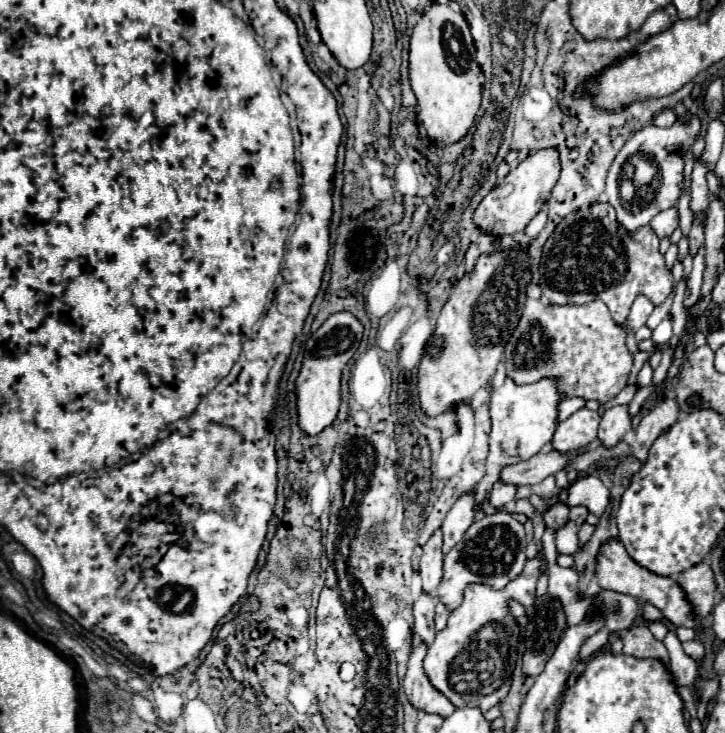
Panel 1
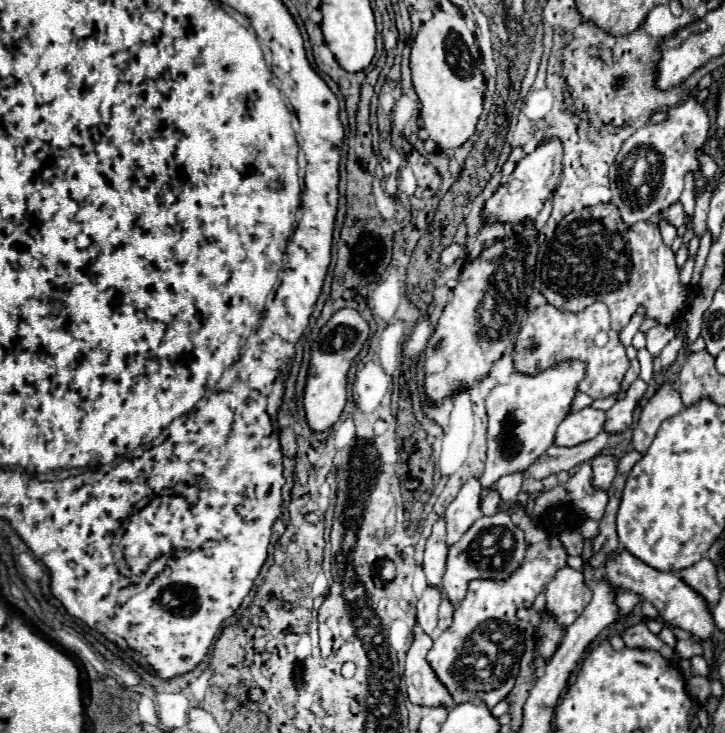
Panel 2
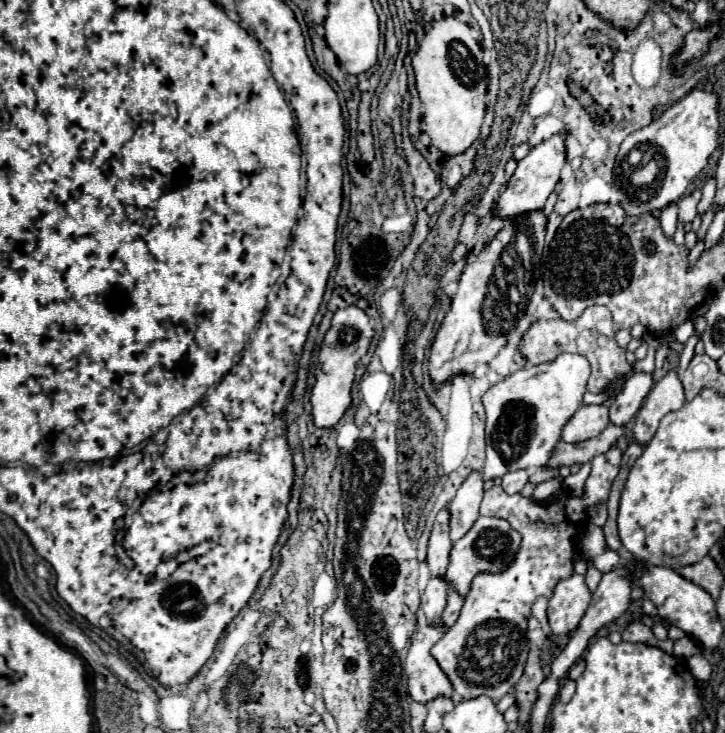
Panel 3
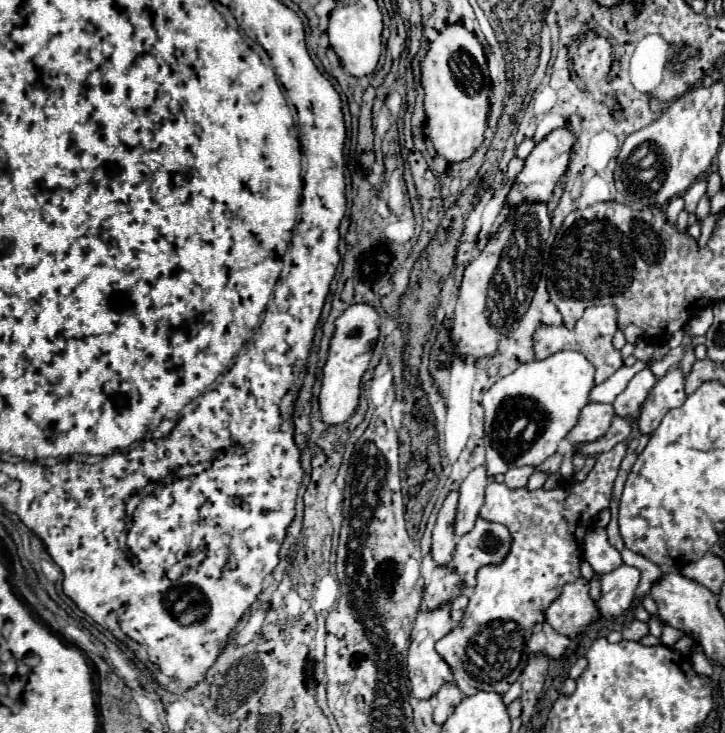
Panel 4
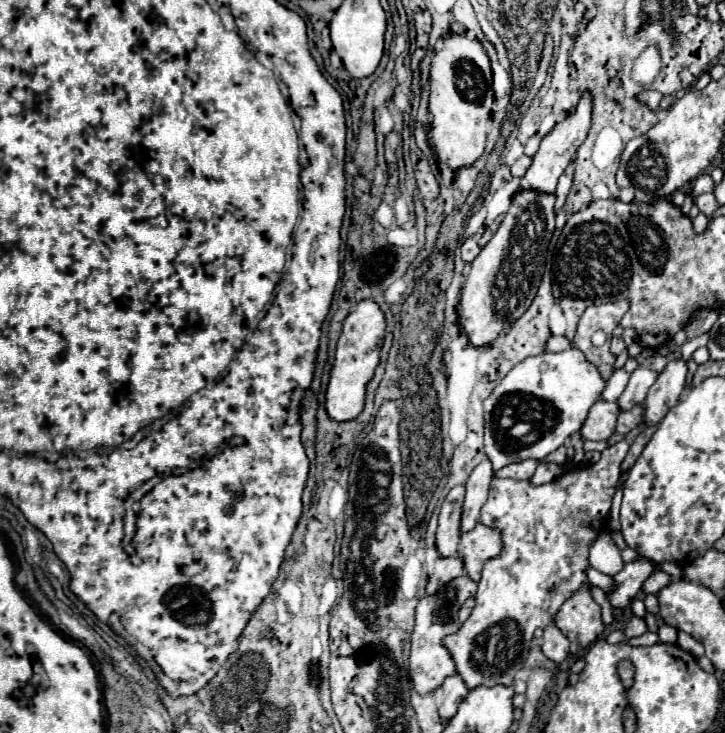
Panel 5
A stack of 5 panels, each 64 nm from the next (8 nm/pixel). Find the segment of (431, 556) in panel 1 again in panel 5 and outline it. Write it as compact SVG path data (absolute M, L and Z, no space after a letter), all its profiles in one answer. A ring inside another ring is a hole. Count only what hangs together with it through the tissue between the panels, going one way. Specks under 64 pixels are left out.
M456 486L448 492L436 528L436 550L438 556L448 558L458 552L460 544L460 504L464 502L464 486Z

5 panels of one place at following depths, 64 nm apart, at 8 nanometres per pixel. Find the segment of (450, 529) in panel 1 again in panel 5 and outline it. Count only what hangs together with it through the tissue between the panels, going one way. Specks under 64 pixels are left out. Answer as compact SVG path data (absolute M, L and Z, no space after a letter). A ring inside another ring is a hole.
M488 460L480 462L470 478L466 480L466 496L464 496L464 510L462 510L462 520L460 520L460 532L470 532L476 522L480 520L480 508L484 506L484 500L488 498L488 488L494 478L492 464Z

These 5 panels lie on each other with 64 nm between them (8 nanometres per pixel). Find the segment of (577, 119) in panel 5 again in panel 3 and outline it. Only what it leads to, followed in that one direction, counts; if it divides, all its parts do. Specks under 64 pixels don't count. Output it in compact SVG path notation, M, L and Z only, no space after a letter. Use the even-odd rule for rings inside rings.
M554 134L552 138L544 140L534 150L530 150L518 162L518 168L516 168L514 176L510 178L510 182L506 184L504 192L500 192L500 196L494 200L494 204L492 204L494 216L516 218L526 212L542 210L546 204L546 198L552 194L556 182L560 180L560 170L564 166L564 160L566 160L566 146L564 146L564 136L560 136L560 134Z

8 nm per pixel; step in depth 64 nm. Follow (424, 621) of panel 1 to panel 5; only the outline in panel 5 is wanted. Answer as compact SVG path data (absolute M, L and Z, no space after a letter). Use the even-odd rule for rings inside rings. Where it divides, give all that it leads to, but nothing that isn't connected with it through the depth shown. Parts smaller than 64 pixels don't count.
M438 558L436 566L434 566L434 574L428 578L426 594L428 596L436 594L450 580L454 580L454 578L458 578L462 574L464 574L464 566L460 564L460 558Z

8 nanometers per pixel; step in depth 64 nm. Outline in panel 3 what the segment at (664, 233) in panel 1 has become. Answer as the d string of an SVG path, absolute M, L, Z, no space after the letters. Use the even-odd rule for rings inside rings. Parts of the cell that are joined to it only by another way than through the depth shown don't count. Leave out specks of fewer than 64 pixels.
M696 188L694 192L688 192L684 198L678 200L678 222L682 224L688 224L696 218L696 204L702 196L702 190Z

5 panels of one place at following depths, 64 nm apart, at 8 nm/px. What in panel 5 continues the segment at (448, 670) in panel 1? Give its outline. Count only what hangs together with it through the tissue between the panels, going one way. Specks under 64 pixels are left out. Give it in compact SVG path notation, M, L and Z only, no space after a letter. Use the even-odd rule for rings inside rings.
M620 440L618 444L606 448L594 466L574 466L556 480L542 486L532 486L528 480L492 480L488 500L480 510L480 522L492 528L500 528L504 536L504 552L496 560L488 560L484 564L478 590L474 594L476 606L472 608L468 620L456 634L450 634L442 640L442 646L450 652L456 664L456 674L462 676L468 690L478 686L512 686L516 674L524 668L534 630L550 626L556 608L560 608L560 604L564 604L564 600L572 596L580 584L586 584L588 550L598 532L604 530L602 526L610 512L620 478L620 464L628 454L628 448L630 444Z

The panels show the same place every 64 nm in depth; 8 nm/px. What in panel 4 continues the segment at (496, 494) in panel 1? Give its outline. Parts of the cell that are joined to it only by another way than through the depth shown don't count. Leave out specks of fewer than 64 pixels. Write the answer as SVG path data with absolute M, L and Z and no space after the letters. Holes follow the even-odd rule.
M510 468L506 474L504 474L504 484L512 490L516 488L524 488L528 478L532 476L534 468Z

